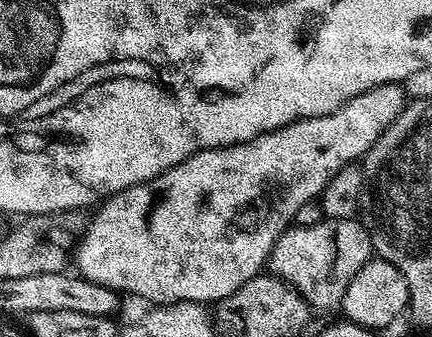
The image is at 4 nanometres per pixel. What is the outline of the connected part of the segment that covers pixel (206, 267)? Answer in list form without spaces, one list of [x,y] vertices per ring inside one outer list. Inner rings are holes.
[[[384,84],[383,86],[375,86],[370,92],[364,92],[355,98],[351,98],[342,108],[326,116],[296,120],[287,126],[271,130],[267,134],[259,134],[242,144],[232,144],[226,148],[205,148],[202,152],[197,152],[195,155],[187,157],[183,162],[179,162],[179,166],[159,174],[154,180],[136,184],[108,197],[94,211],[98,212],[94,214],[93,221],[90,224],[88,221],[84,225],[83,231],[75,244],[76,271],[85,279],[91,282],[99,282],[108,288],[114,288],[119,293],[128,294],[130,292],[133,296],[142,296],[143,299],[150,300],[148,303],[153,306],[178,304],[184,300],[190,300],[196,304],[205,304],[206,302],[216,302],[227,298],[231,294],[235,294],[235,290],[239,290],[239,286],[243,286],[243,282],[255,278],[262,271],[277,237],[281,236],[286,228],[293,224],[295,210],[299,210],[299,206],[303,206],[303,202],[317,200],[322,190],[327,186],[329,179],[335,174],[339,174],[341,168],[360,161],[365,153],[371,150],[373,143],[381,137],[383,130],[387,130],[387,126],[391,126],[391,122],[395,122],[395,118],[405,107],[407,107],[407,97],[404,87],[401,84]]]

